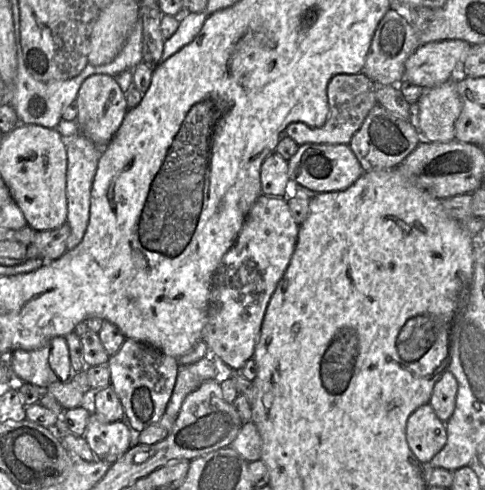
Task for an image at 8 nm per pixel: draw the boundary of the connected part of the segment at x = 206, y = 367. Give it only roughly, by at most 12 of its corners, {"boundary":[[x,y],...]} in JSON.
{"boundary":[[211,355],[179,365],[165,413],[177,417],[187,395],[203,382],[236,371]]}

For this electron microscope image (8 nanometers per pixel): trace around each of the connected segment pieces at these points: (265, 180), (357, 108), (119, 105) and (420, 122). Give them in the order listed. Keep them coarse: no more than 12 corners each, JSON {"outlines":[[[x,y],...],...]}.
{"outlines":[[[267,156],[260,169],[262,193],[283,197],[288,161]],[[363,72],[333,76],[324,125],[293,122],[299,146],[349,144],[377,104]],[[89,76],[78,91],[79,132],[106,147],[128,111],[116,79]],[[455,77],[424,89],[414,106],[423,140],[455,140],[462,111]]]}

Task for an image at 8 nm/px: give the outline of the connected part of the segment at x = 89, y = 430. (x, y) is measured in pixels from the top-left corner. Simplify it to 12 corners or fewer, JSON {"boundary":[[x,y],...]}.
{"boundary":[[91,411],[84,438],[112,465],[132,446],[125,419],[109,423]]}

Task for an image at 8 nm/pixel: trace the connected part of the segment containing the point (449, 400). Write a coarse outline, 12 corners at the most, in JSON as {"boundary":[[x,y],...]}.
{"boundary":[[446,370],[428,402],[444,423],[454,412],[458,382]]}

